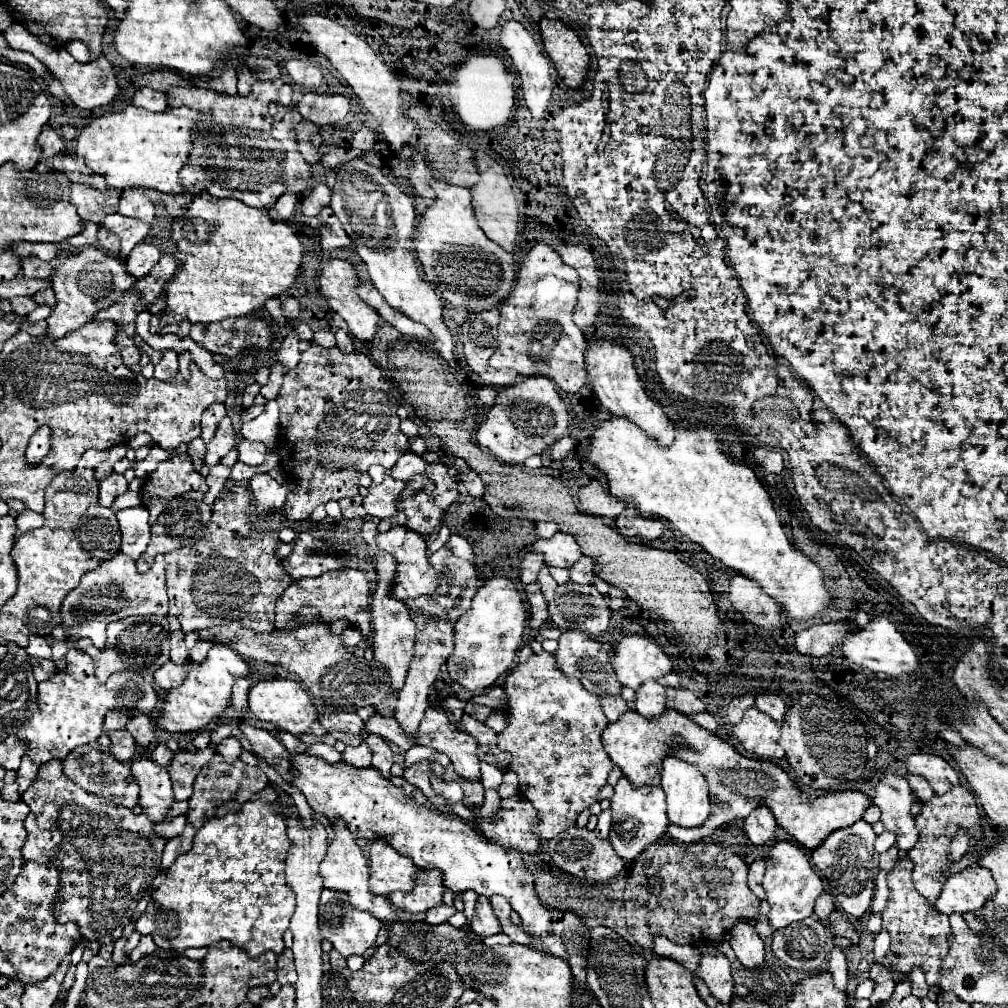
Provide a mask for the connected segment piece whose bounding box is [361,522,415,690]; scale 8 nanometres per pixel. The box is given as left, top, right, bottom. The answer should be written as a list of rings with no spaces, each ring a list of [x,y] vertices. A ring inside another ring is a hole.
[[[365,522],[361,528],[361,536],[367,544],[369,554],[375,556],[375,568],[377,568],[377,590],[373,596],[373,604],[371,604],[371,628],[373,628],[373,652],[375,652],[375,660],[389,672],[391,678],[391,688],[399,690],[405,682],[405,674],[409,668],[409,662],[413,658],[413,644],[415,644],[415,622],[411,620],[411,614],[407,610],[407,606],[393,598],[391,590],[395,586],[395,560],[391,558],[391,554],[383,554],[383,550],[379,550],[377,542],[375,542],[375,534],[377,526],[373,522]]]

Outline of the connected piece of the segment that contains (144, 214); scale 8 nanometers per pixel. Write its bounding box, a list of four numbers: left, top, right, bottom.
[119,188,155,222]

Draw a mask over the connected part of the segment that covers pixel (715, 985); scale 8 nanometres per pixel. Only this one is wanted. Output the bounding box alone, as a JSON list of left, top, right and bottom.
[699,954,735,1004]

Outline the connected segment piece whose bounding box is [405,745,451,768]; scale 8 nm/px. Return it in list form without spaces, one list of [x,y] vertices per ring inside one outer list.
[[[413,746],[405,753],[405,768],[411,766],[419,760],[431,759],[441,766],[449,766],[451,760],[447,758],[447,754],[439,754],[437,750],[427,746]]]

